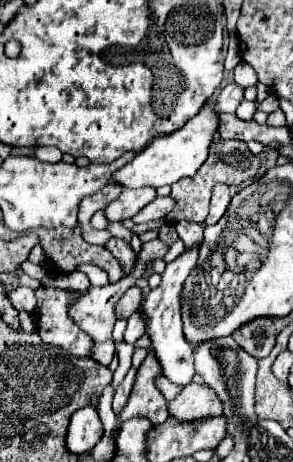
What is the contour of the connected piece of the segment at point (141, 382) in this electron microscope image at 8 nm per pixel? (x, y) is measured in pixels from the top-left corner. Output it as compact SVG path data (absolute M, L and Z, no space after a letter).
M150 350L142 366L138 368L130 400L126 408L120 412L120 422L128 420L130 416L146 416L152 420L154 426L158 426L168 418L166 414L168 402L164 400L162 392L156 386L156 378L160 376L162 376L162 366L158 364L154 350Z

